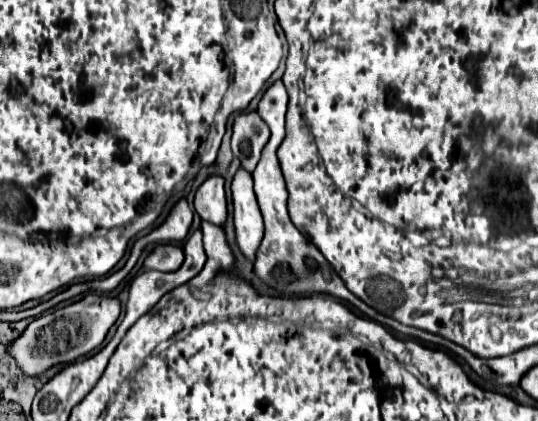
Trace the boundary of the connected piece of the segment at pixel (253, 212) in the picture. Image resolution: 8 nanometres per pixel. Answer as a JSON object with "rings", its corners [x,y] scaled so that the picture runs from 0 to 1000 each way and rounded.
{"rings":[[[450,397],[439,406],[431,430],[431,482],[442,587],[461,615],[472,620],[472,601],[491,558],[491,530],[468,449],[468,416]]]}

